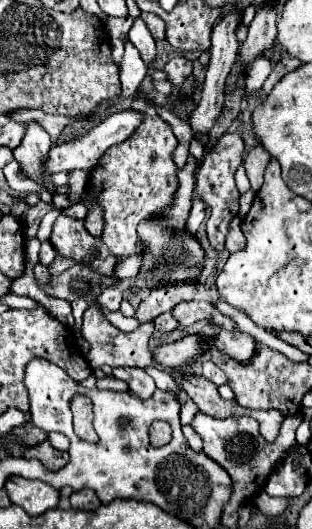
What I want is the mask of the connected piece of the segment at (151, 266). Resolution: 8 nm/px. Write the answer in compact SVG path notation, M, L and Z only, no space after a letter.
M189 156L187 164L179 170L179 178L181 178L181 188L177 190L177 204L173 204L173 216L165 216L165 220L149 220L149 224L141 224L139 232L141 232L141 238L145 240L145 244L149 244L149 252L143 254L143 266L141 266L141 272L137 278L127 278L127 280L117 280L115 284L111 284L109 288L105 288L99 296L93 296L93 294L81 294L77 300L71 302L72 313L75 318L75 324L73 331L75 334L79 334L79 330L82 324L83 312L87 306L105 306L109 310L119 310L119 304L121 304L121 296L127 292L127 290L139 290L139 288L145 288L147 284L155 284L157 280L165 280L165 282L171 282L171 280L189 280L189 278L199 278L199 272L203 270L203 250L199 246L199 242L195 238L191 238L187 232L185 232L185 220L189 216L189 208L191 208L191 198L193 198L193 188L195 188L195 178L193 178L193 172L195 172L195 158Z

